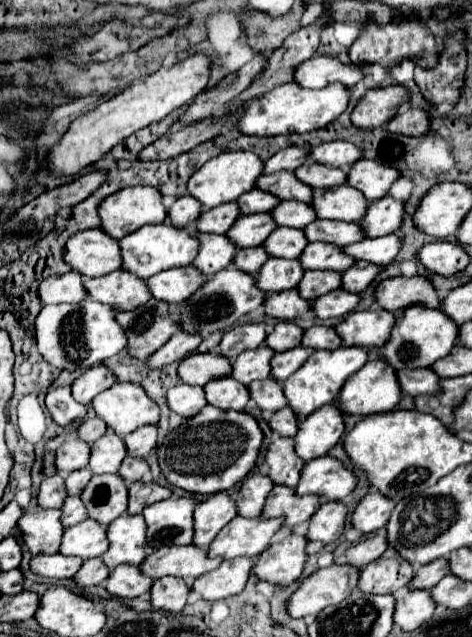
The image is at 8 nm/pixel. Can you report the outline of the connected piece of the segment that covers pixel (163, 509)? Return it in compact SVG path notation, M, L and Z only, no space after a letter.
M167 498L145 508L149 548L183 546L193 538L193 498Z

